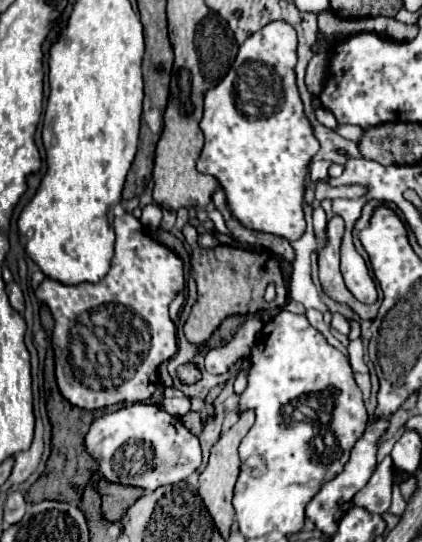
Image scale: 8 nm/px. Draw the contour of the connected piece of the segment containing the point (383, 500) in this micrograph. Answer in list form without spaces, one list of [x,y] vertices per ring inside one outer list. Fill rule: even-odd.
[[[387,455],[375,469],[373,477],[369,479],[369,483],[347,503],[343,503],[335,515],[337,521],[343,519],[343,515],[353,509],[353,507],[363,507],[369,513],[385,513],[391,505],[391,471],[393,471],[393,459],[391,455]]]

